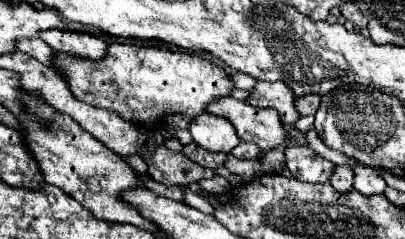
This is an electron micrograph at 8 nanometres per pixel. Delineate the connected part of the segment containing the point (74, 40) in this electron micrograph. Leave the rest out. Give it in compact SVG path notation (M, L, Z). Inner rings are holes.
M50 29L42 33L42 41L50 43L54 51L64 51L86 59L100 59L106 49L106 41L102 37L94 37L90 33L80 33L80 31L68 31L68 29Z

